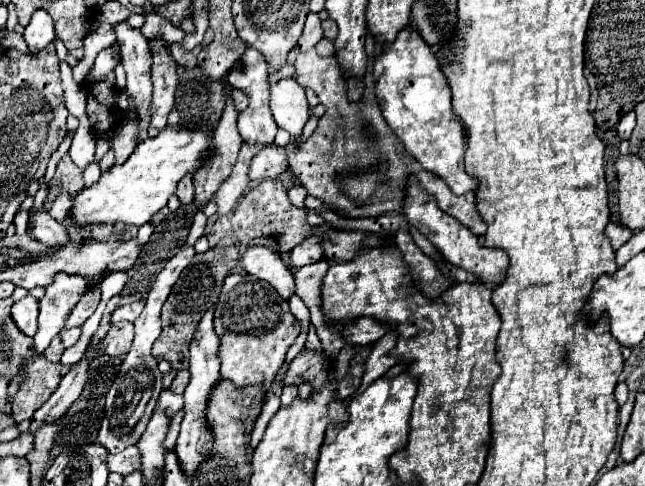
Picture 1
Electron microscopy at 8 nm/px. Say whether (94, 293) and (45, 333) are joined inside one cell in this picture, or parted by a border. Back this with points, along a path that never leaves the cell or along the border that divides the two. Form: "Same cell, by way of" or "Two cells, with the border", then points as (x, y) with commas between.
Two cells, with the border (65, 327), (70, 312), (83, 298), (83, 295), (90, 286)

